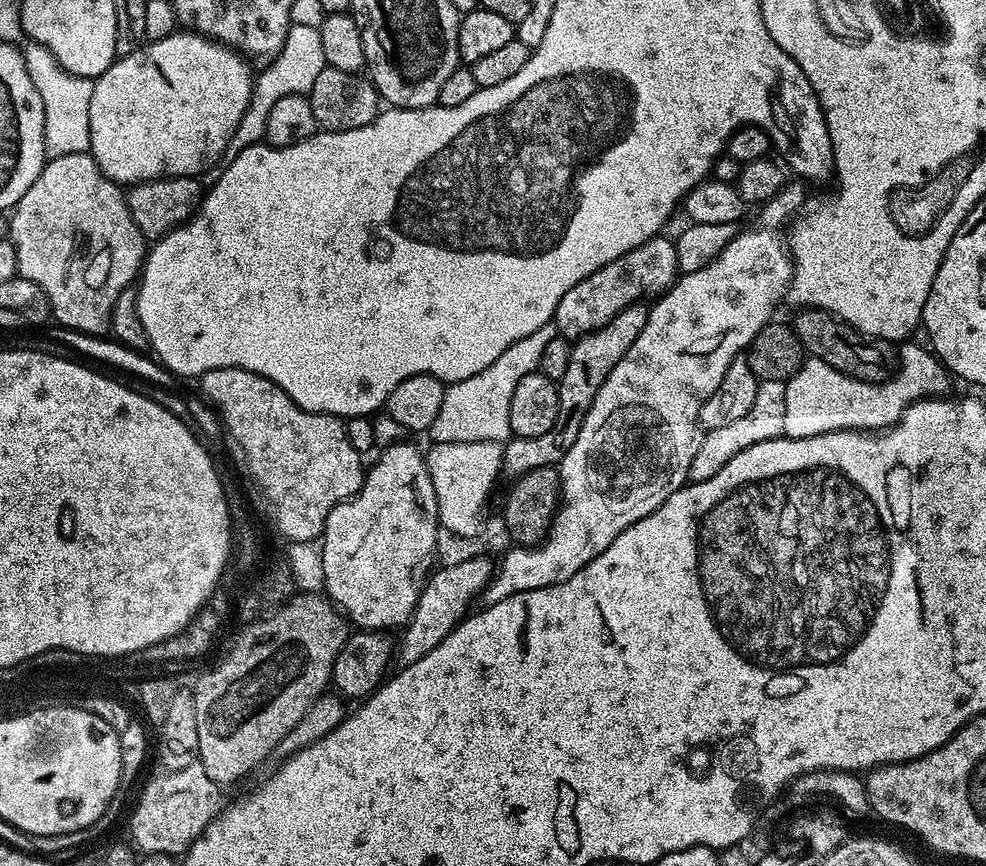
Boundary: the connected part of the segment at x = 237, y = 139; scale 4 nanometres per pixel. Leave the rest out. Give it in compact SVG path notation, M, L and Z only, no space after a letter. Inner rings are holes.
M294 22L287 30L286 40L283 43L282 50L273 57L267 68L261 75L257 75L252 87L251 100L248 108L242 116L238 129L227 144L225 159L233 160L242 152L242 150L251 145L261 143L264 140L266 130L266 121L270 116L271 107L279 99L288 97L292 93L307 95L314 86L314 81L318 78L322 70L327 67L325 55L322 49L322 38L320 29L317 25L300 24Z

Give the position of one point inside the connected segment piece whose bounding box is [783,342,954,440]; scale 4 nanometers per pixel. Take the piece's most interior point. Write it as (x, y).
(817, 396)

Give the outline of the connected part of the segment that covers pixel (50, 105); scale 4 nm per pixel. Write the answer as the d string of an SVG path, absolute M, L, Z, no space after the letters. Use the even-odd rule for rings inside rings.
M41 44L29 47L24 61L26 74L38 90L44 107L44 146L52 156L82 154L90 149L90 94L94 83L87 76L70 74Z

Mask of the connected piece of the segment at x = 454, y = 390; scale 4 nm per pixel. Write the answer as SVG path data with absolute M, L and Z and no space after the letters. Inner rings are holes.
M555 323L543 324L534 334L526 334L514 346L510 346L486 370L478 370L470 378L449 383L444 390L442 410L434 418L430 436L435 443L494 442L507 441L512 436L510 426L510 398L514 398L514 386L526 378L526 374L537 371L546 342L557 336Z

